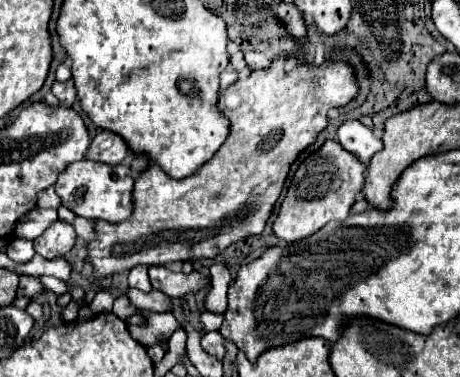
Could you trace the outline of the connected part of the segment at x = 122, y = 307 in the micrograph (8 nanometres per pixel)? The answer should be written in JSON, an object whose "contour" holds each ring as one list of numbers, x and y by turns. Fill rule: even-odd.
{"contour":[[121,295,121,297,117,297,117,299,115,299,113,313,115,313,117,317,121,317,121,319,127,319,127,317,135,315,135,313,137,313,137,309,133,309,133,305,127,301,127,297,125,297,125,295]]}

